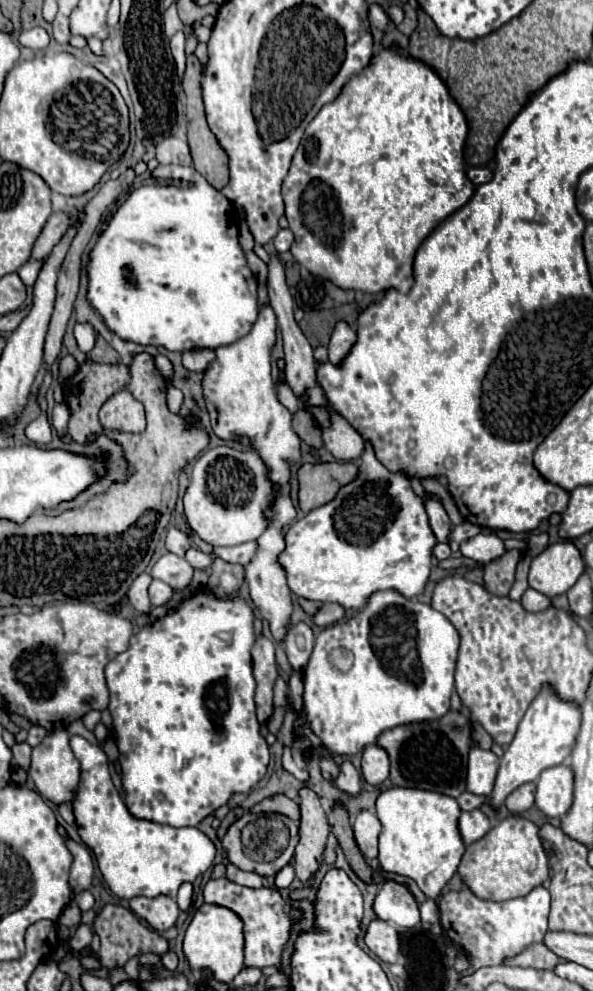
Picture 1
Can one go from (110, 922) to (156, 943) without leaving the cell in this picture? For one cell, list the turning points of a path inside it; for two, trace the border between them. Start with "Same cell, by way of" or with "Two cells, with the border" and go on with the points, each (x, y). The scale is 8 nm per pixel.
Same cell, by way of (115, 920)

